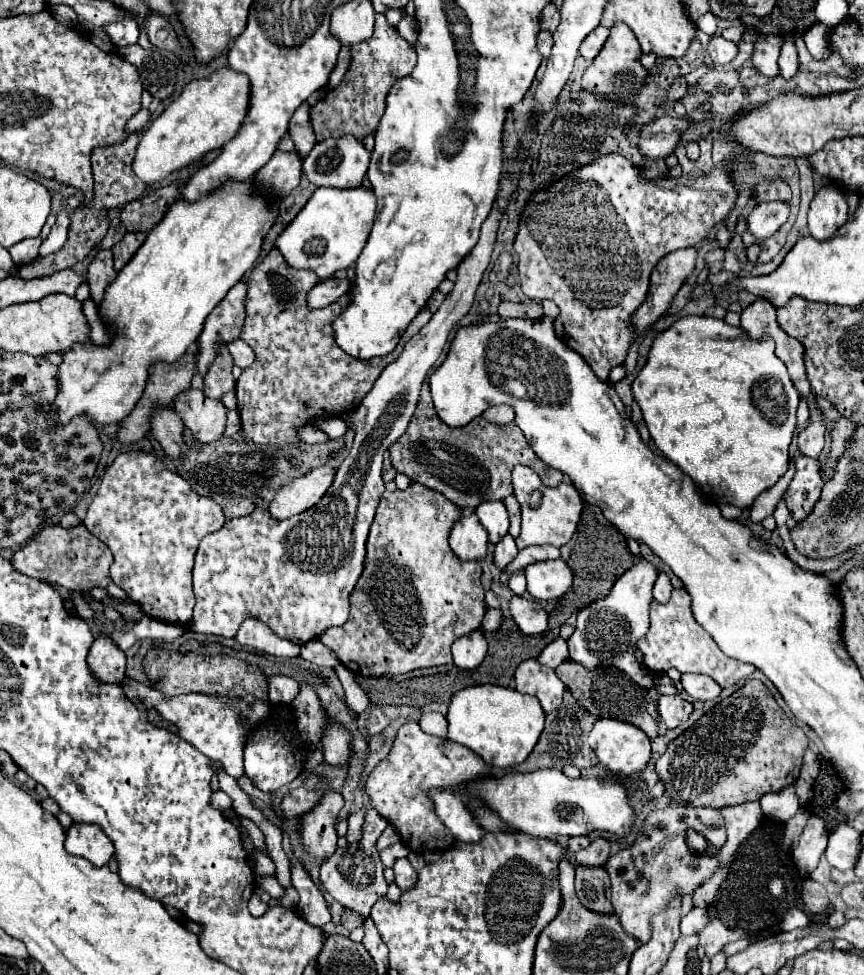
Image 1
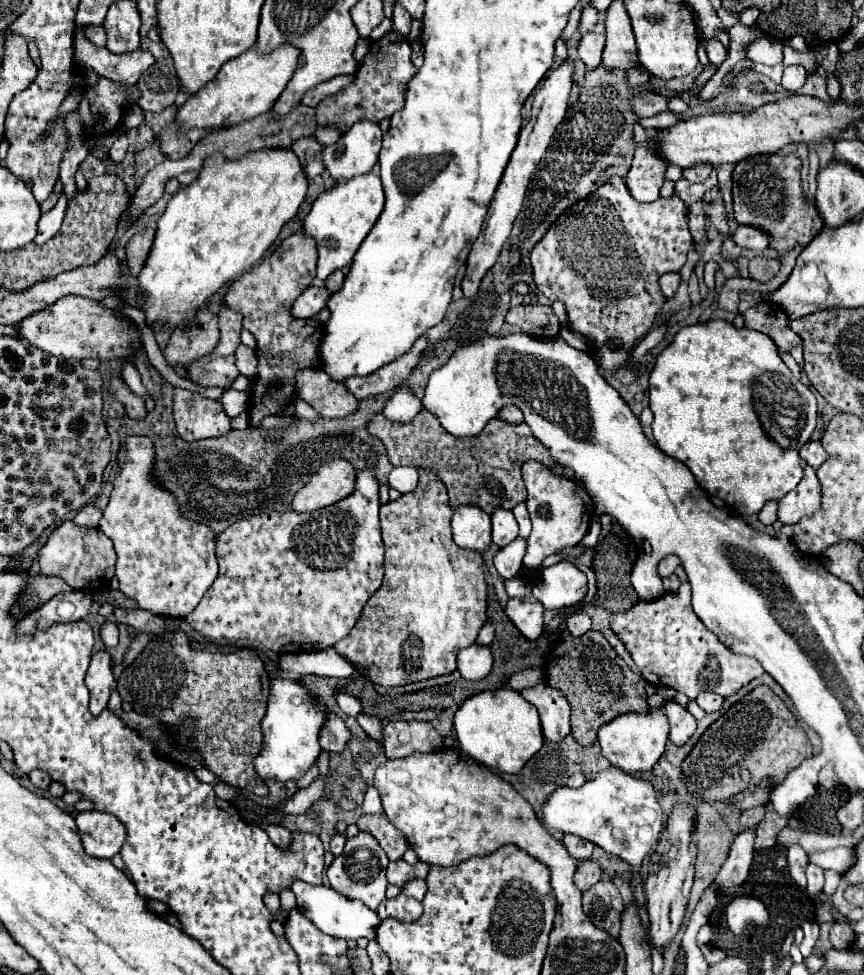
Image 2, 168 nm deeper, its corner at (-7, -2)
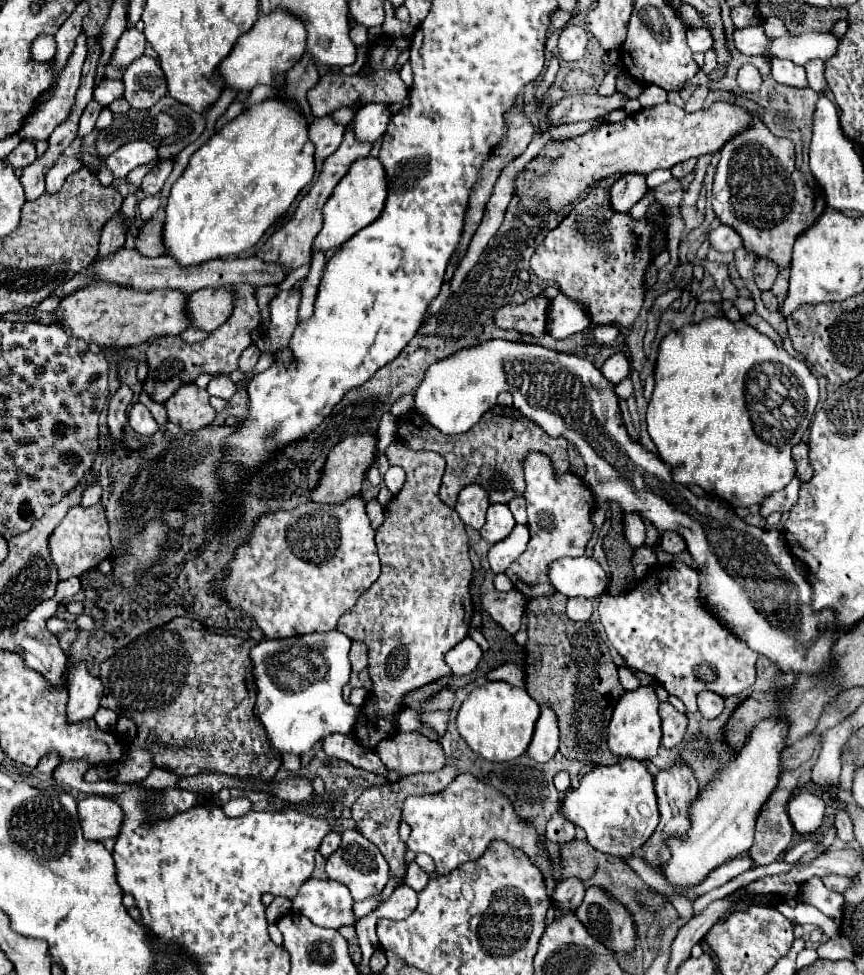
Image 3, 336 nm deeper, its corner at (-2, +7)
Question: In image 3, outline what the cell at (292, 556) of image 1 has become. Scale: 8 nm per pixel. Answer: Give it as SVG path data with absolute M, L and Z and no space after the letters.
M359 493L351 499L347 499L347 503L339 503L339 505L313 503L311 501L311 503L299 505L297 509L291 509L291 511L275 511L275 513L261 515L255 521L255 527L253 527L251 535L235 549L235 555L233 555L229 567L215 577L213 593L217 593L217 597L221 601L225 601L233 611L241 611L241 613L253 617L267 639L285 639L285 637L297 637L297 635L307 635L307 633L315 633L315 631L327 633L327 631L337 629L337 623L339 623L341 615L345 615L357 603L357 599L363 595L363 591L367 591L377 581L379 573L381 573L381 563L379 563L379 555L377 555L377 545L375 545L375 531L371 527L369 515L365 511L365 499Z

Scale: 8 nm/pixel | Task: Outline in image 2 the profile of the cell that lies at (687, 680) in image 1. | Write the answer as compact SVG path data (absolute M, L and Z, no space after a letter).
M702 692L698 698L696 698L696 704L704 710L704 712L716 712L722 708L722 702L724 698L722 696L716 696L712 692Z

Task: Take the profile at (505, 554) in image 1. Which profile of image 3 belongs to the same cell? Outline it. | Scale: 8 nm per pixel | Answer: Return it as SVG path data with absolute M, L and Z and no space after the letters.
M517 525L503 541L495 543L487 553L493 573L503 573L525 551L527 541L529 541L527 525Z

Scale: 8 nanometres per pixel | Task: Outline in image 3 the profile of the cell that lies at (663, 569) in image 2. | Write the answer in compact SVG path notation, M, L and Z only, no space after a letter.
M665 533L661 537L661 543L659 545L661 545L661 549L665 553L671 553L671 555L677 555L677 553L685 551L685 541L677 533Z

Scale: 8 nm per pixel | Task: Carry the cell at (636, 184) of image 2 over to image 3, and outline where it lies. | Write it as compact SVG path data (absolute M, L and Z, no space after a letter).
M621 175L609 191L615 211L629 211L647 193L645 175Z

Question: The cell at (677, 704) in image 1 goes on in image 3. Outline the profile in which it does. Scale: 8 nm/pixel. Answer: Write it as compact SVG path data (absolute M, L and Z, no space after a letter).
M661 703L659 705L659 715L661 715L661 723L663 723L663 741L661 743L667 749L673 749L685 737L687 715L679 713L671 703Z

